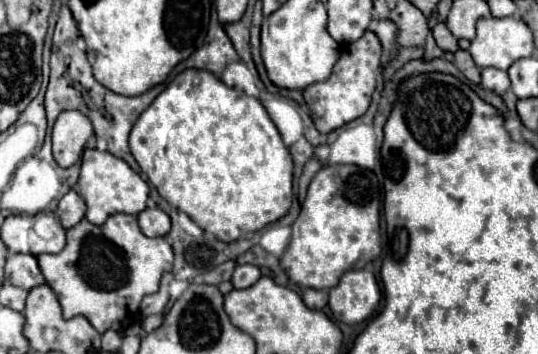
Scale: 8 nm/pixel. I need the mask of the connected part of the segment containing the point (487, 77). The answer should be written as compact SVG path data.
M484 68L480 86L486 88L486 90L494 90L496 94L504 94L504 90L510 86L510 78L508 78L508 74L504 70Z

